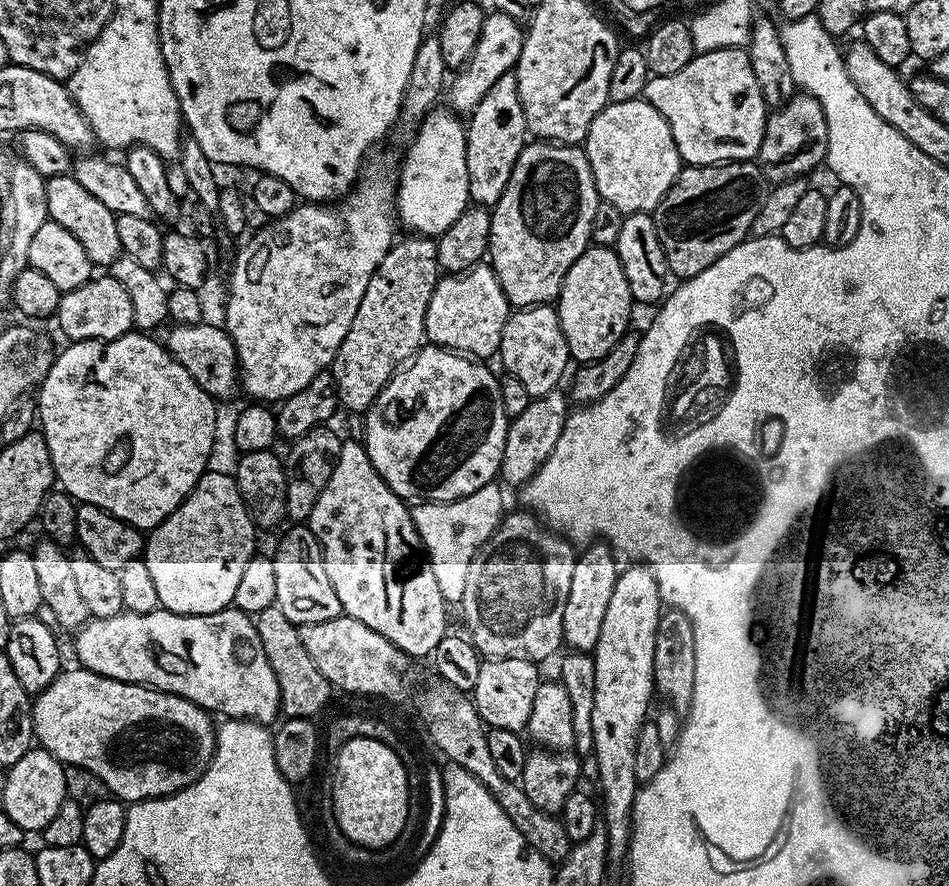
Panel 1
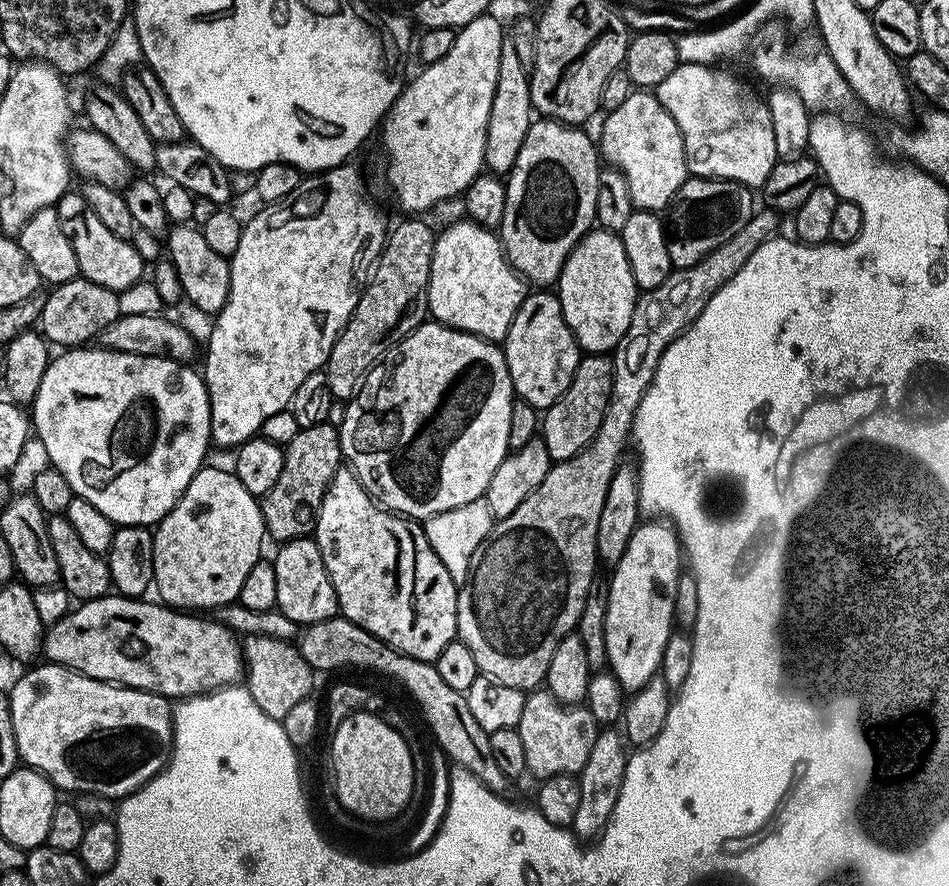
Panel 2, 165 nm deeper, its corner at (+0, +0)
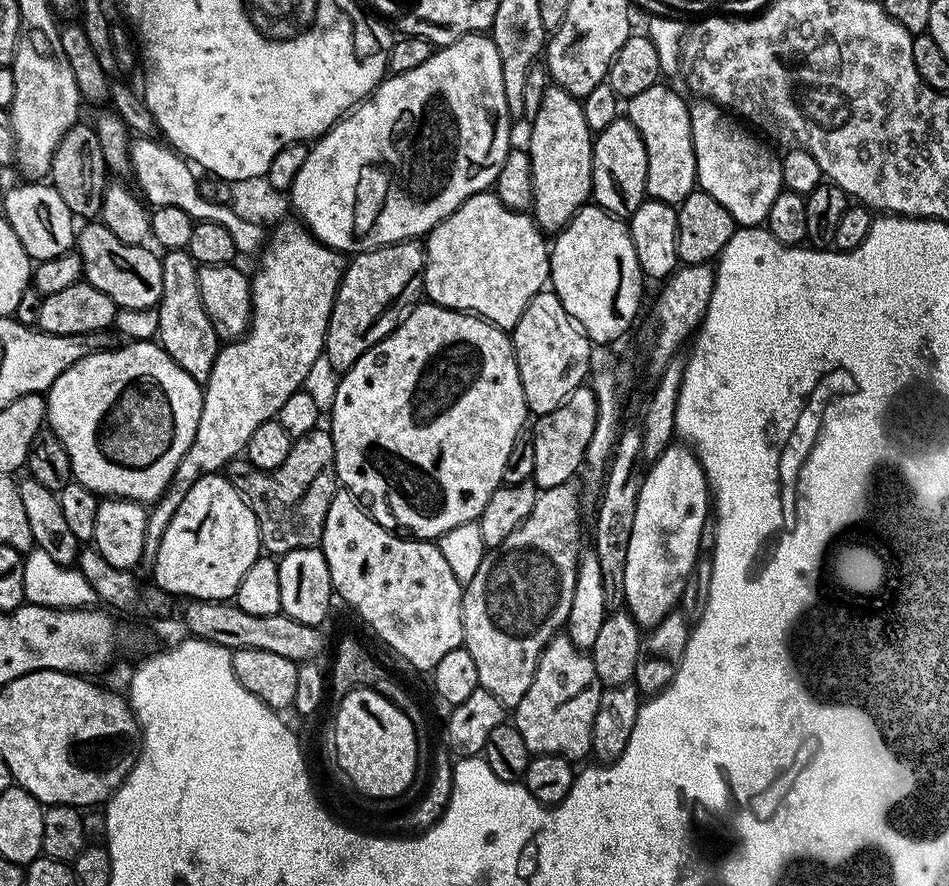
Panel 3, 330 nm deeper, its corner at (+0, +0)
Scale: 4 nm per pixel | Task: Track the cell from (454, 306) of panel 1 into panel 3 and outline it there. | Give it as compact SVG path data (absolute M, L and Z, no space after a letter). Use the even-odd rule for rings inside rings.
M495 191L479 192L442 222L433 226L426 237L426 266L424 267L423 295L433 304L453 308L489 320L497 328L515 328L522 310L530 306L530 298L545 291L550 280L550 244L545 233L528 212L515 212L502 206Z

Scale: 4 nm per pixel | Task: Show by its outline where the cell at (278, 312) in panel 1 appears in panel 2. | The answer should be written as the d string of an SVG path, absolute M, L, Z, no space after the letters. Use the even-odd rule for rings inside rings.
M352 162L339 164L336 168L327 168L324 172L305 175L301 179L298 190L286 194L286 198L278 202L264 204L261 209L252 221L244 224L242 242L238 242L238 250L234 250L234 254L230 257L228 265L230 294L226 298L226 306L222 306L222 310L214 317L216 325L213 326L212 333L208 336L208 353L204 356L204 368L202 367L204 385L208 391L208 401L210 401L212 444L215 447L229 448L229 450L235 449L257 435L263 429L266 418L270 418L270 414L285 411L291 405L295 391L302 385L302 382L327 365L330 350L340 336L341 330L348 324L350 314L356 309L356 302L360 299L362 279L360 280L359 274L356 273L356 267L360 264L360 251L363 248L373 248L373 250L383 248L390 231L390 224L384 221L379 206L368 197L368 188L364 185L359 170L352 165Z

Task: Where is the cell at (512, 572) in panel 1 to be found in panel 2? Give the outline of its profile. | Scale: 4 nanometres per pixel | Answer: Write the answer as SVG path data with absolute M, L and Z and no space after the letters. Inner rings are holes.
M767 206L761 207L761 209L761 212L760 209L753 211L750 222L746 222L746 226L742 226L742 230L738 230L738 234L734 234L734 238L726 238L726 242L722 242L722 246L710 250L710 254L706 254L706 258L702 258L697 264L689 268L673 270L666 278L666 282L662 282L662 286L658 286L652 292L640 292L637 295L634 314L630 314L630 326L612 356L612 369L614 370L612 397L606 406L606 414L604 415L602 426L598 426L598 434L594 434L592 441L581 452L574 454L574 458L555 461L551 470L546 474L546 478L542 478L542 486L538 486L538 490L534 490L534 494L530 494L530 498L526 498L526 502L522 502L522 506L518 506L518 510L514 510L514 514L510 514L501 520L496 520L492 525L492 533L482 542L482 546L478 546L478 550L474 550L474 558L470 558L470 574L466 578L466 582L459 585L456 593L456 635L462 643L470 646L470 654L474 654L474 662L478 666L480 675L488 676L502 686L514 686L525 690L536 690L544 684L544 675L548 673L550 658L554 658L554 650L558 650L558 642L562 642L562 638L566 638L579 625L582 606L586 602L586 594L592 589L593 580L597 579L596 543L598 542L598 520L602 518L602 506L606 503L606 490L610 490L610 478L614 478L616 468L622 463L623 456L620 455L623 454L624 447L627 444L629 447L632 423L636 417L636 411L650 386L650 382L654 378L654 374L658 370L658 362L662 358L666 346L670 346L670 342L677 340L695 322L698 314L702 314L702 310L706 310L706 302L710 302L710 298L714 298L714 294L718 294L718 290L722 290L722 286L726 286L726 282L730 282L730 278L734 278L734 274L738 274L738 270L742 270L742 266L746 266L746 261L750 258L750 254L754 254L754 250L758 250L758 246L762 246L779 233L776 231L780 228L781 217Z

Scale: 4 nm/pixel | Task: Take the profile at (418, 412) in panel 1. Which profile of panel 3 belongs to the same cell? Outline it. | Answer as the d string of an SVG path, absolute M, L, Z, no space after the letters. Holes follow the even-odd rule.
M420 302L409 311L392 333L382 338L382 342L378 342L370 350L366 350L366 354L362 354L362 358L358 358L358 362L354 362L354 366L350 366L347 372L339 377L337 396L330 413L330 431L334 438L336 455L336 478L347 491L362 502L363 507L382 527L418 540L436 542L442 534L446 534L446 530L454 530L454 526L479 521L482 510L486 510L486 502L490 502L494 490L504 483L506 458L510 458L510 450L514 450L516 441L525 431L524 419L529 419L529 416L509 333L480 316L455 312L453 308L443 308L440 304Z

